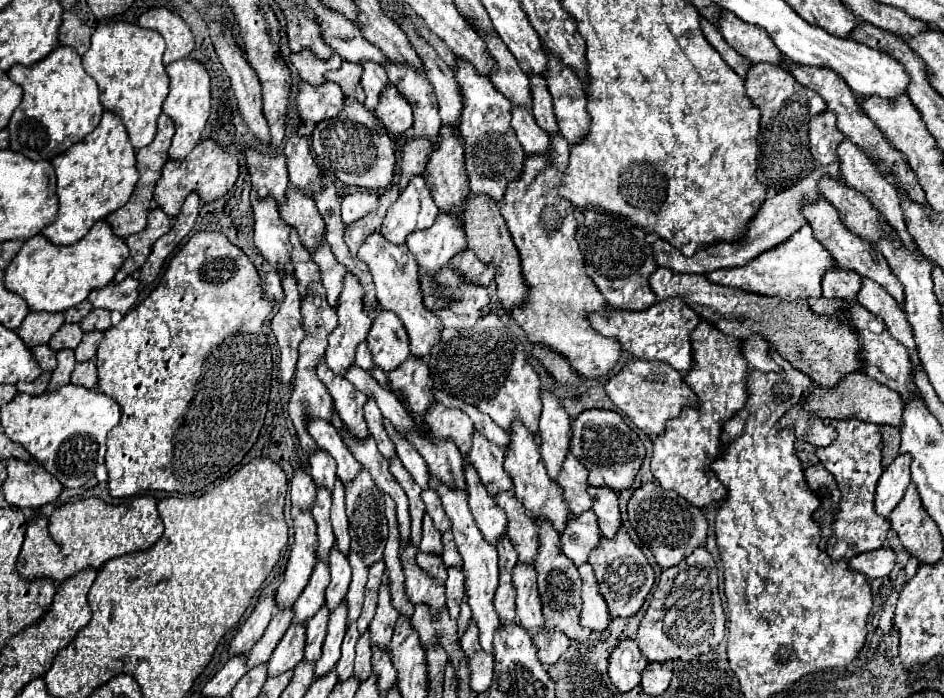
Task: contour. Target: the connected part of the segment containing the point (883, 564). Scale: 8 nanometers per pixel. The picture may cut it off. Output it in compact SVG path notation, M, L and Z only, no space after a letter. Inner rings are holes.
M881 547L877 551L867 551L865 555L855 555L847 563L851 571L863 573L869 579L887 577L895 567L895 553L889 547Z

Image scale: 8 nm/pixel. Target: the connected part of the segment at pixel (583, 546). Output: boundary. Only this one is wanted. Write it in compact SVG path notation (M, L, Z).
M585 511L583 515L571 515L565 531L561 531L561 551L575 565L581 565L599 545L599 539L601 531L597 527L597 517L593 511Z

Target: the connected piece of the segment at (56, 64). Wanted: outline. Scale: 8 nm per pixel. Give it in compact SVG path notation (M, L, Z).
M59 45L43 61L29 67L13 65L7 75L23 89L23 101L7 125L11 133L11 151L33 161L51 161L99 125L103 115L99 89L91 75L85 73L81 57L73 47Z

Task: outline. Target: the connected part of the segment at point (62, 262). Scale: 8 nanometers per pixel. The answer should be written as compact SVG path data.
M97 221L81 241L69 247L57 247L45 241L43 235L35 235L25 241L13 263L5 269L5 287L23 297L29 311L63 313L85 301L93 289L111 283L127 257L129 247L121 237L113 235L105 221Z

